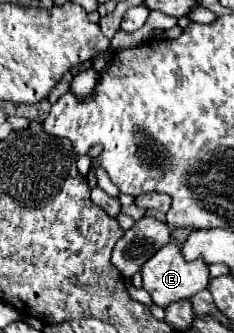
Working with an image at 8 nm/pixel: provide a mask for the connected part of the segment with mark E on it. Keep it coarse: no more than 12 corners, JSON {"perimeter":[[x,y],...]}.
{"perimeter":[[170,242],[142,266],[142,288],[166,308],[208,288],[208,264]]}

